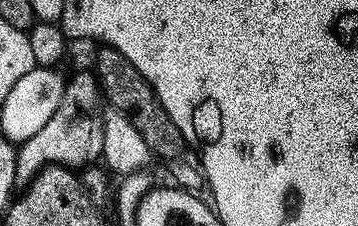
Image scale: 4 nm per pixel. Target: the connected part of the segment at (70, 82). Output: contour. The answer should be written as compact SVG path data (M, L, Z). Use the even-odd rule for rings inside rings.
M91 69L80 70L73 78L69 77L65 81L62 104L58 104L58 112L54 112L50 121L36 135L30 136L30 140L19 143L16 152L17 183L31 182L32 177L49 164L81 168L87 162L99 163L103 152L102 132L102 95L97 77Z

